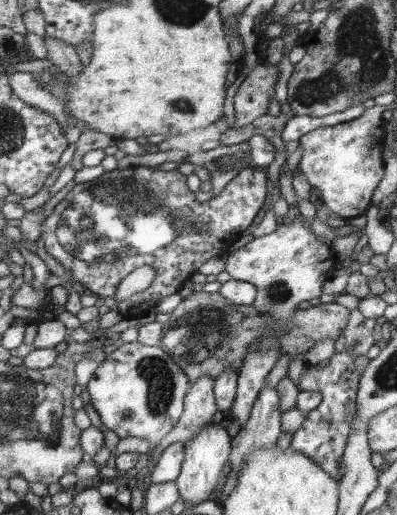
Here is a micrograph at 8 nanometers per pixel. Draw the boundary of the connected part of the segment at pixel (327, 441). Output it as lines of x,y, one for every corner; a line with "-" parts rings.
347,352
335,353
325,367
314,367
314,363
305,365
301,379
300,391
317,391
321,393
321,404
306,413
305,421
298,431
292,435
290,446
313,458
325,472
339,482
341,474
339,467
342,463
345,445
348,444
351,433
351,422
356,414
357,393
359,392
360,371
356,369
355,360

